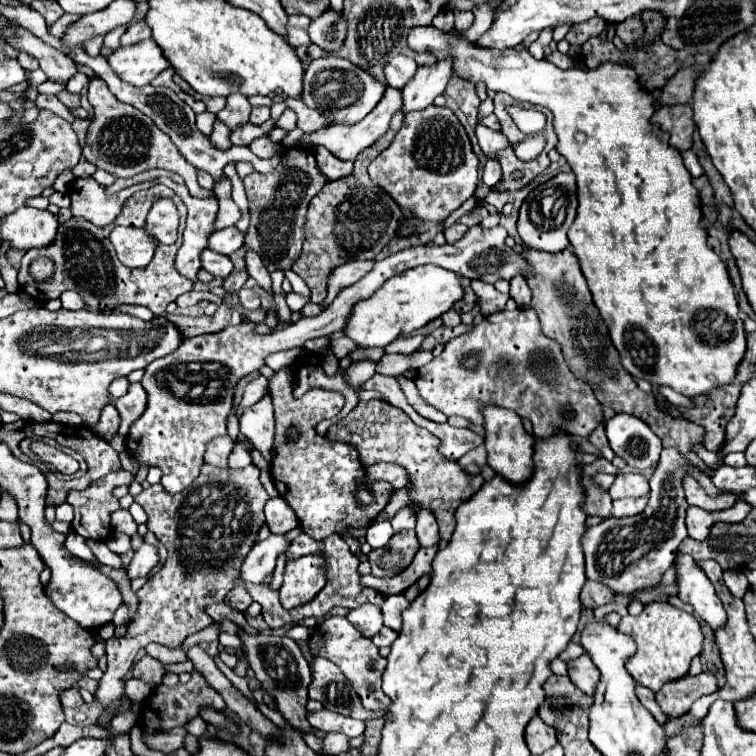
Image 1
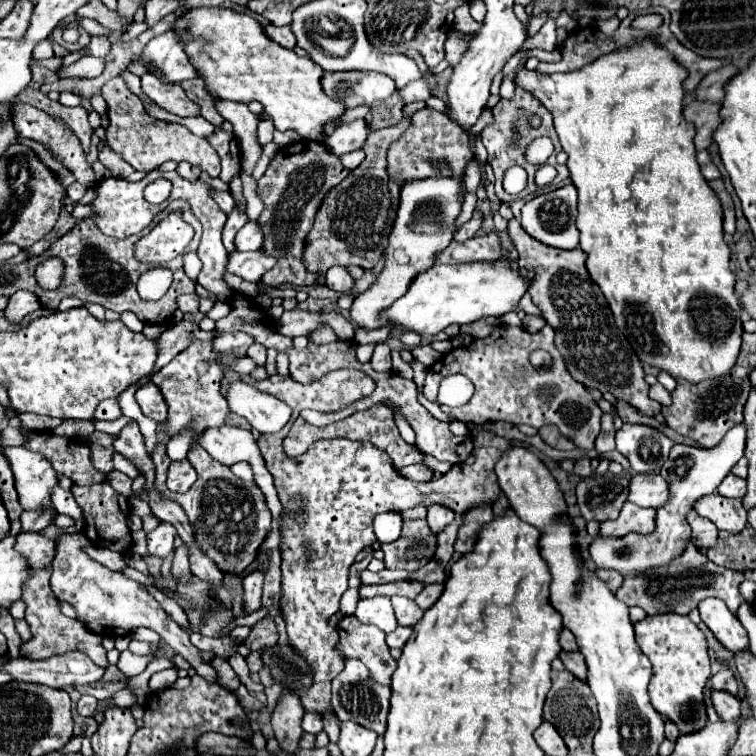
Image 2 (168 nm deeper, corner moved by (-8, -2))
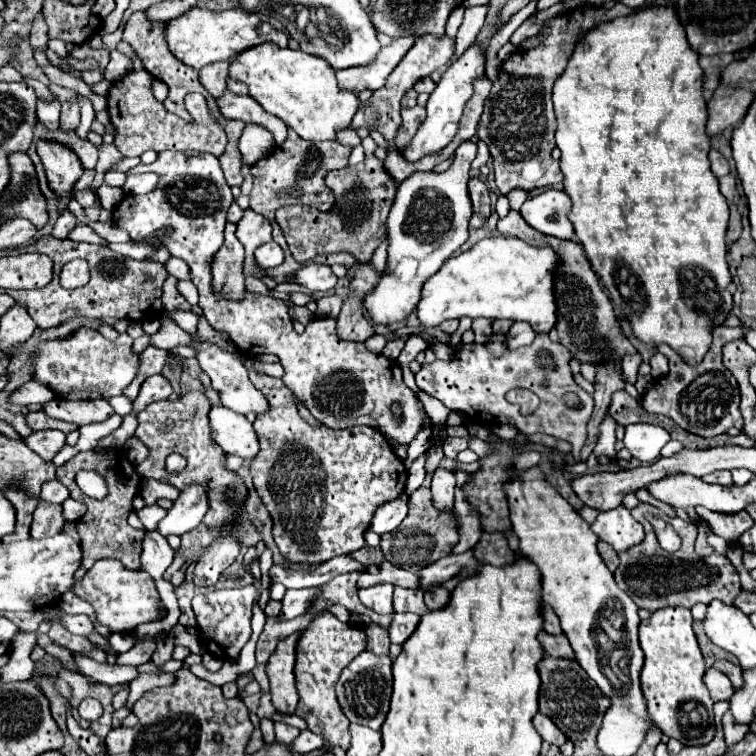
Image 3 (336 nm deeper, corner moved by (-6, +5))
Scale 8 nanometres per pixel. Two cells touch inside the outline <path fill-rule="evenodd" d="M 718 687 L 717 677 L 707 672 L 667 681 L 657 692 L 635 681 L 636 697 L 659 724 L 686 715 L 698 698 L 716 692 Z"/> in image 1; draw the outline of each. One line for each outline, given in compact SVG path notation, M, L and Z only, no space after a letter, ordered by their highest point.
M711 673L686 674L685 677L667 681L655 692L655 701L667 719L678 719L688 713L698 698L716 692L718 687L717 677Z
M635 681L635 692L638 700L644 704L644 708L648 709L652 716L656 718L659 724L663 724L667 721L664 712L661 711L660 706L657 705L655 701L655 692L652 692L650 689L644 687L644 684L639 681Z

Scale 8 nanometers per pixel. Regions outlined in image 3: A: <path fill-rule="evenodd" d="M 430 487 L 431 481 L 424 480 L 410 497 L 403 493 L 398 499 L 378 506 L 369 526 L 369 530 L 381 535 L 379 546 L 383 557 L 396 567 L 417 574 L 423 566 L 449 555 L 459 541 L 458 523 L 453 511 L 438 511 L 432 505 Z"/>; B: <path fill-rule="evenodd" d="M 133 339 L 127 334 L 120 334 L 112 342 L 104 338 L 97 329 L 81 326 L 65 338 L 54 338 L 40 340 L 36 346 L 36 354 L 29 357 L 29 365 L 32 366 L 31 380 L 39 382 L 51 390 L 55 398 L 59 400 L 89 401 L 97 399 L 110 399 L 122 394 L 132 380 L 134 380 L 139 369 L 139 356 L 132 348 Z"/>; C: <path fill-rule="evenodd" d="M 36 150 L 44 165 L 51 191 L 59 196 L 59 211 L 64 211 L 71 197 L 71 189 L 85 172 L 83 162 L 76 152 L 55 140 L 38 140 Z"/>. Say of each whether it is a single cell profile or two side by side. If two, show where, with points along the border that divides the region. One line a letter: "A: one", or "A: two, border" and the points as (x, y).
A: two, border (409, 497), (407, 499), (407, 512), (400, 520), (399, 525), (381, 535)
B: one
C: one

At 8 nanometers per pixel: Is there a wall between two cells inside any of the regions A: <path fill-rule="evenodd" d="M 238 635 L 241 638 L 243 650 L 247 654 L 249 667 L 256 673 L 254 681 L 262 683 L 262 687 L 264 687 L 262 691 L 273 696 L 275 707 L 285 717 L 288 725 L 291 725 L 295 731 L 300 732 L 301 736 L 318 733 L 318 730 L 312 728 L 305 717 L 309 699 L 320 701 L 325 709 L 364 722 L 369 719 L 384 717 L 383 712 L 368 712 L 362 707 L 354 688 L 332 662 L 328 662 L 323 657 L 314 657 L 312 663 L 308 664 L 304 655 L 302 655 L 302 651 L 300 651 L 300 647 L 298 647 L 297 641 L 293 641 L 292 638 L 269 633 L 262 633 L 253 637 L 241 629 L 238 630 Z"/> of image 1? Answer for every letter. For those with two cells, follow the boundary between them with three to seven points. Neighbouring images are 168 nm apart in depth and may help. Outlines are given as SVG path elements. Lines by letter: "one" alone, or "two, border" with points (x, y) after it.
A: two, border (309, 664), (310, 679), (307, 684), (307, 696), (309, 698)

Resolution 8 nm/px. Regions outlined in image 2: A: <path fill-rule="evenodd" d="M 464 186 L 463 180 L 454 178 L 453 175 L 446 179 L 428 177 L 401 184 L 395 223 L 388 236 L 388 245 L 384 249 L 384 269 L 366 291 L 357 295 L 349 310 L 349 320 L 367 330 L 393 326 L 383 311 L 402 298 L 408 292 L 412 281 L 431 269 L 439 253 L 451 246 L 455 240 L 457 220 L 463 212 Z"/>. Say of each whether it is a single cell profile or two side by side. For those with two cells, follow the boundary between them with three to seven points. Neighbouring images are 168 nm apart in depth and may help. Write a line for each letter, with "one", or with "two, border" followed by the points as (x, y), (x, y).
A: one

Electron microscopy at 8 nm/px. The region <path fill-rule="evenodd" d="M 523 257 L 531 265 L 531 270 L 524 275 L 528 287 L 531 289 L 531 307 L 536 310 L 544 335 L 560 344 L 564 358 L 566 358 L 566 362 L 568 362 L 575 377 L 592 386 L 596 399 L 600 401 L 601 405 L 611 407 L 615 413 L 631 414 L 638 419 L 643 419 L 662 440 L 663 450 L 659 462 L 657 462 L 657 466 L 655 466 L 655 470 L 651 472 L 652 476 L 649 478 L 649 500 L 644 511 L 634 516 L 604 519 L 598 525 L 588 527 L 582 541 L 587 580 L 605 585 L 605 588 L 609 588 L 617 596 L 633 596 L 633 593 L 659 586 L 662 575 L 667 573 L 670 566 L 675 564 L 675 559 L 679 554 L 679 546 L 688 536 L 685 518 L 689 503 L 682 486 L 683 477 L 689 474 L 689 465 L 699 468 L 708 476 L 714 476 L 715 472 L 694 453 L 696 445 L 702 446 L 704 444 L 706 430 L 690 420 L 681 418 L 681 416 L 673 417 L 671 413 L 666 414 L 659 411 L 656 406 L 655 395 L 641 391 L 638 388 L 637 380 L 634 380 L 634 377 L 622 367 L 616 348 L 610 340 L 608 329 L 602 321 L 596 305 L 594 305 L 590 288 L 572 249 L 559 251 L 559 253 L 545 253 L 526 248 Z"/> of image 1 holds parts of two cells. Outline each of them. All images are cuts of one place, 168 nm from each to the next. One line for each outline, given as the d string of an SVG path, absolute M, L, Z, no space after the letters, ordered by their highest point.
M526 248L523 257L531 265L531 270L524 275L531 289L531 307L536 310L544 335L560 344L564 358L575 377L592 386L601 405L611 407L615 413L631 414L643 419L660 437L663 448L676 448L680 456L688 460L689 465L699 468L708 476L714 476L715 470L706 466L694 453L696 445L704 444L706 430L681 416L673 417L671 413L659 411L655 395L641 391L637 380L634 380L634 377L620 364L616 348L594 305L590 288L572 249L559 253L545 253Z
M663 448L659 462L649 478L649 500L644 511L634 516L609 517L587 528L582 541L587 580L605 585L617 596L633 596L633 593L659 586L662 575L675 564L679 546L688 536L685 518L689 503L682 486L683 477L689 474L688 466L688 460L680 456L676 448Z

